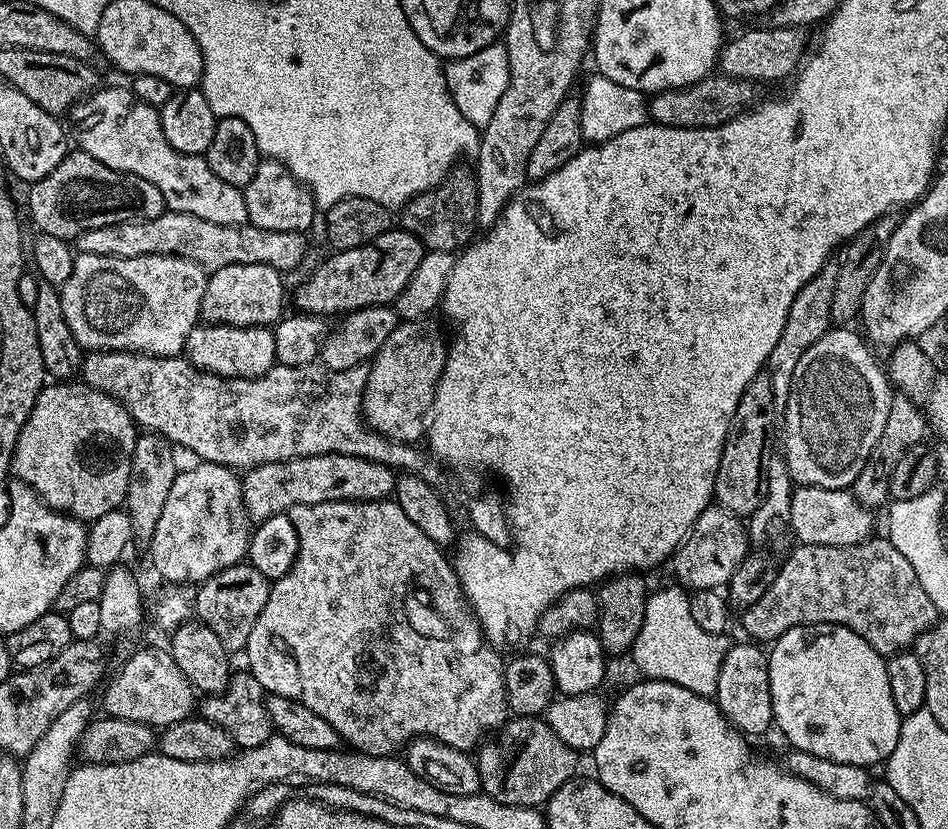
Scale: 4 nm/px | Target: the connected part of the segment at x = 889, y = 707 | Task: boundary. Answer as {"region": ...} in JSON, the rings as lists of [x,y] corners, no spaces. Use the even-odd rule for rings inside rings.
{"region":[[[807,624],[786,630],[771,645],[768,652],[768,669],[770,670],[770,694],[772,695],[772,719],[775,727],[780,727],[780,732],[792,743],[791,747],[797,752],[806,754],[818,754],[818,758],[830,758],[830,762],[846,762],[850,766],[862,766],[868,768],[872,764],[883,765],[888,755],[898,746],[898,734],[900,733],[901,714],[898,706],[894,706],[894,698],[890,694],[890,678],[886,678],[887,659],[880,655],[866,638],[854,634],[841,624]]]}

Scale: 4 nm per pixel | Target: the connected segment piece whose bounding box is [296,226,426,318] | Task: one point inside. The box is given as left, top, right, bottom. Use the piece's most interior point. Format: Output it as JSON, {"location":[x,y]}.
{"location":[374,274]}

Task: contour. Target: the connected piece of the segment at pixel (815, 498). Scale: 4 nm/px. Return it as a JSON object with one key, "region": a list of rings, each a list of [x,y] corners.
{"region":[[[809,484],[793,487],[790,498],[790,522],[793,537],[800,544],[854,546],[873,535],[872,516],[873,509],[863,508],[849,489],[819,488]]]}

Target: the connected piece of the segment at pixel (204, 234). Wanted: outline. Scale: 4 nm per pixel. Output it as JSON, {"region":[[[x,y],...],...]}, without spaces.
{"region":[[[165,210],[161,216],[153,220],[135,220],[134,222],[118,222],[114,226],[98,226],[94,230],[86,230],[74,237],[74,248],[77,253],[85,252],[91,256],[113,256],[114,258],[138,258],[139,256],[181,256],[194,262],[209,273],[218,271],[222,266],[238,266],[239,264],[265,264],[274,266],[282,274],[288,274],[291,268],[299,266],[304,258],[308,244],[305,237],[298,232],[279,232],[278,230],[262,230],[250,223],[222,226],[214,222],[206,222],[206,218],[194,218],[194,214],[182,214]]]}

